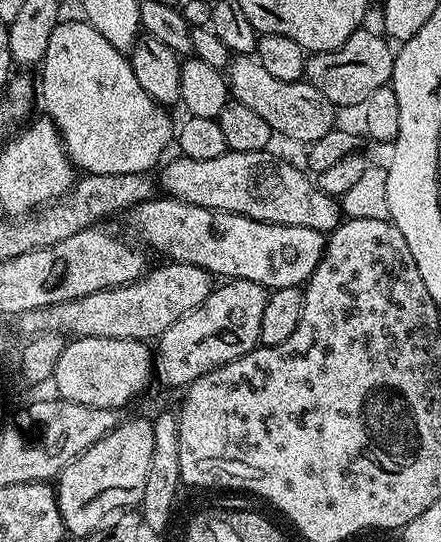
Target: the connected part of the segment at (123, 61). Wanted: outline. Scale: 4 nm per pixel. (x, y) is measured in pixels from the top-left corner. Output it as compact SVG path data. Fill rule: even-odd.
M58 22L51 33L45 59L39 65L39 107L45 110L42 111L44 118L51 120L61 134L61 144L70 163L86 175L143 175L152 172L152 167L156 168L162 162L161 154L165 146L168 143L170 146L175 139L175 123L169 120L165 112L168 110L154 101L143 85L139 85L126 52L115 49L115 45L111 45L111 41L107 41L107 37L103 37L103 33L99 33L90 23L65 22Z

